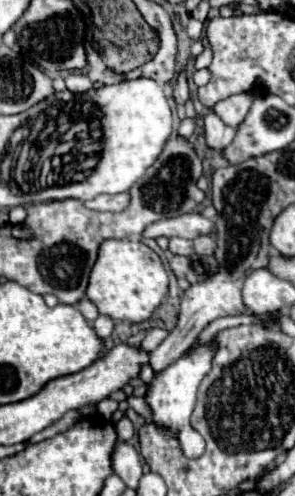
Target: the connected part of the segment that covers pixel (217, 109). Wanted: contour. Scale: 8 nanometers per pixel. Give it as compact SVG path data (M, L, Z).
M242 93L242 95L232 95L228 99L222 99L214 105L214 113L230 127L238 127L242 119L246 117L252 101L256 99L254 93Z

